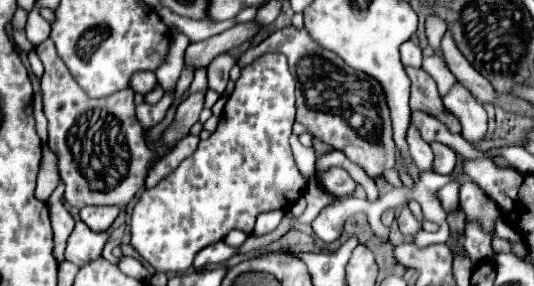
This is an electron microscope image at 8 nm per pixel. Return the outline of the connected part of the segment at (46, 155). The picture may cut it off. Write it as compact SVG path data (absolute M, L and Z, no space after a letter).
M48 146L42 148L42 162L40 162L40 172L38 172L38 184L36 184L36 198L42 202L48 202L50 194L58 186L60 176L58 176L58 166L56 166L56 156L50 152Z

